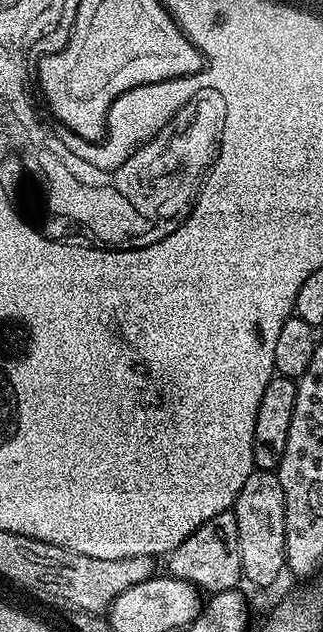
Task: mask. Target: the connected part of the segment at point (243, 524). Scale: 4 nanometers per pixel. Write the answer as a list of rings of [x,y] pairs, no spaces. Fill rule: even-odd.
[[[255,469],[244,481],[244,489],[236,497],[232,508],[236,517],[236,529],[240,532],[240,565],[243,580],[248,584],[266,587],[277,581],[286,571],[284,553],[284,521],[286,520],[286,502],[284,489],[273,471]]]

